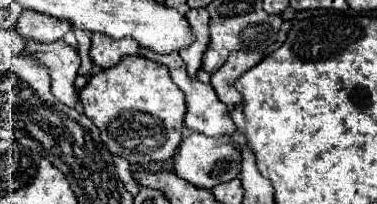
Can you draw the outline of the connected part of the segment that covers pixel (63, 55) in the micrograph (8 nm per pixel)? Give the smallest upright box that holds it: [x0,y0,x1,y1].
[26,40,80,106]

